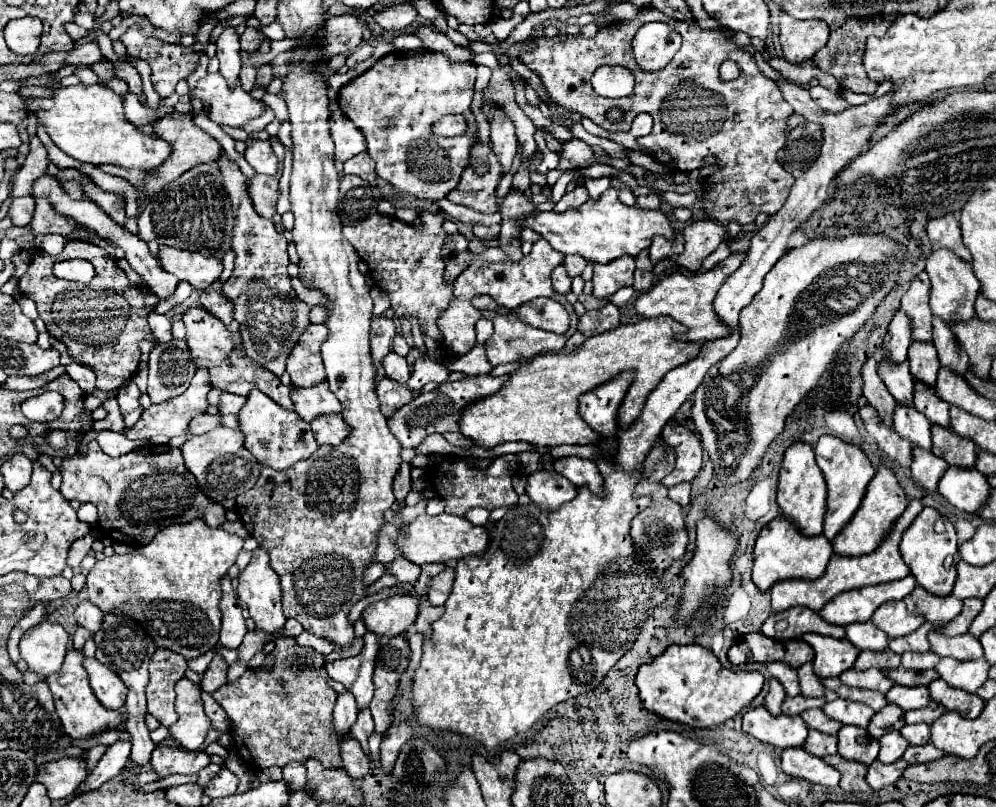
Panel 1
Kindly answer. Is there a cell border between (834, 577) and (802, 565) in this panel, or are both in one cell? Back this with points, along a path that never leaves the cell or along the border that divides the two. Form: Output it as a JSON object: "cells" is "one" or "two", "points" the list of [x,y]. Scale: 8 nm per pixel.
{"cells":"two","points":[[780,582],[790,579],[814,582],[816,579],[820,579],[820,577],[824,576],[826,567],[835,554]]}

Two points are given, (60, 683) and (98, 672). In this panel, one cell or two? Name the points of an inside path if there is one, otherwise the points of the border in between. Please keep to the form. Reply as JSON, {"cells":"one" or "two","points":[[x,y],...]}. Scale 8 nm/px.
{"cells":"two","points":[[85,658],[83,666],[88,672],[92,691],[94,691],[98,701],[106,709],[122,710]]}

